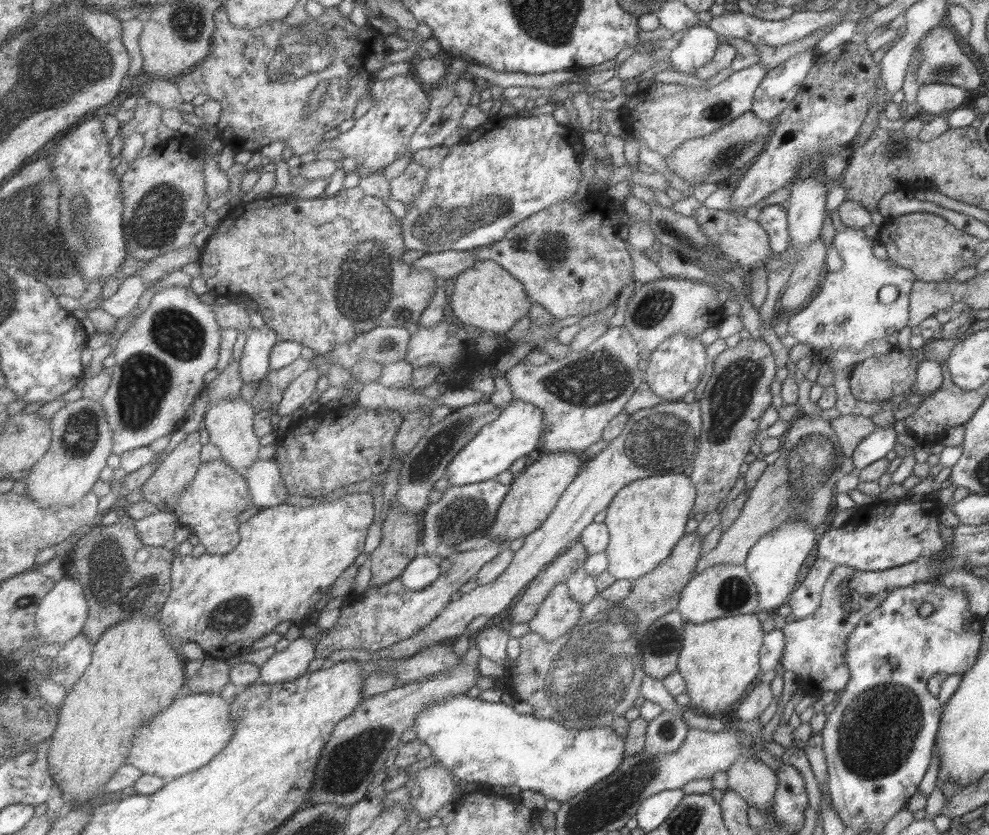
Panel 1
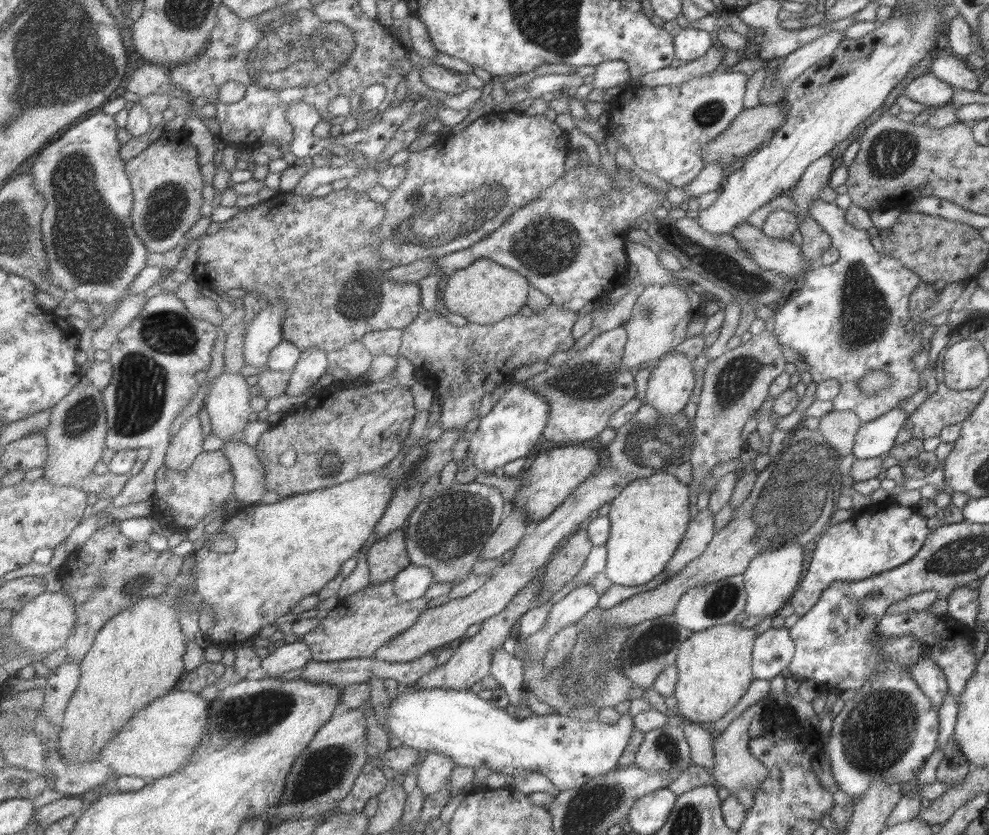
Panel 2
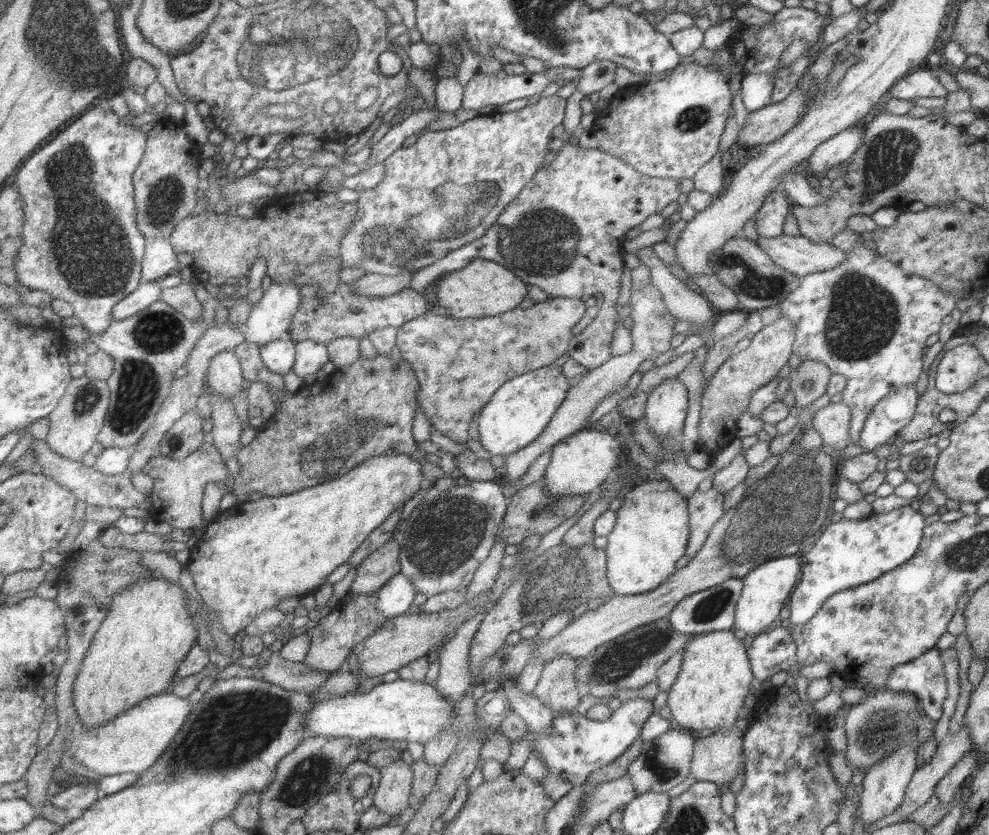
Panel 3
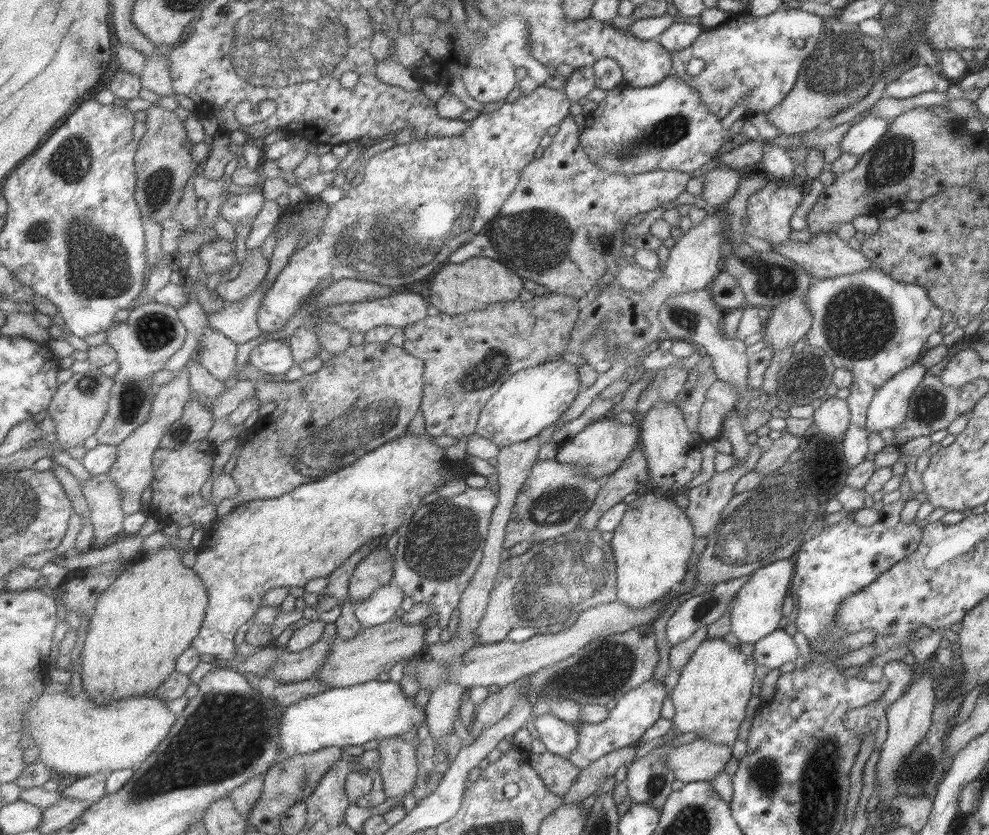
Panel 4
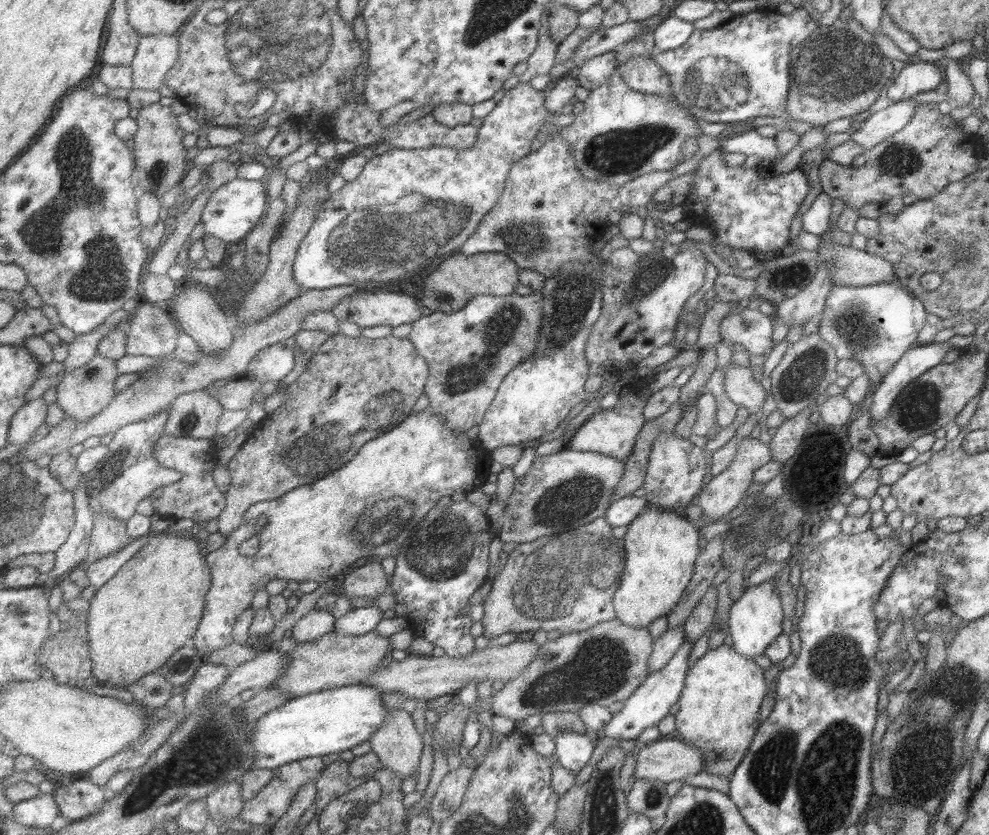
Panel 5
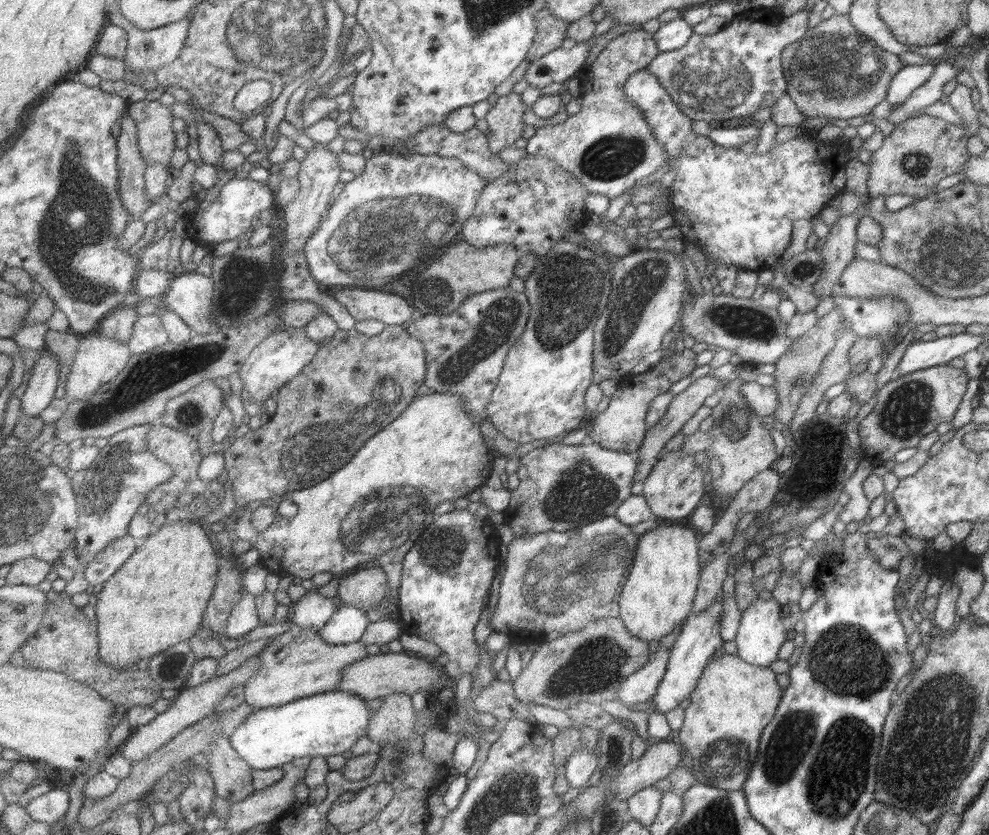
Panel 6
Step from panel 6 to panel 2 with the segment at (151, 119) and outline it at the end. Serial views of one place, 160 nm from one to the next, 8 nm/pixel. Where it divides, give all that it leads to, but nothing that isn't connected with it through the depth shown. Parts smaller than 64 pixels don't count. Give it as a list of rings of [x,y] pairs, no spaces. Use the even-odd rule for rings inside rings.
[[[185,129],[164,130],[159,139],[126,162],[135,190],[135,208],[131,212],[131,219],[149,253],[165,253],[177,248],[201,220],[205,181],[199,155],[198,148],[189,140],[189,133]]]

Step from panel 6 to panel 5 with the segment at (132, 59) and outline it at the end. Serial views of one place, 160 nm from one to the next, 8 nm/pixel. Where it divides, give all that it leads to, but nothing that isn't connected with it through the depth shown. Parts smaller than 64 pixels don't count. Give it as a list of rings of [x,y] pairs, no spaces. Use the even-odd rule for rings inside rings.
[[[179,33],[143,36],[132,64],[134,88],[160,91],[167,84],[166,76],[179,62],[179,57]]]

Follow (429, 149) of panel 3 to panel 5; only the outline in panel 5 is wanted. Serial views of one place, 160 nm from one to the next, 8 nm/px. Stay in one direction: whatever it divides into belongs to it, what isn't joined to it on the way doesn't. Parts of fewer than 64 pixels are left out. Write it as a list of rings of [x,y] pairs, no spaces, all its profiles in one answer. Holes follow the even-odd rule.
[[[520,81],[515,87],[509,89],[504,97],[496,103],[493,110],[483,118],[483,123],[480,126],[476,143],[466,149],[456,149],[448,146],[432,146],[431,148],[418,148],[418,149],[401,149],[390,147],[385,153],[375,155],[367,161],[366,167],[363,172],[353,182],[347,182],[340,190],[332,193],[331,198],[327,199],[323,206],[323,210],[317,212],[315,224],[311,228],[307,237],[303,240],[301,248],[299,248],[297,260],[295,262],[295,281],[299,283],[299,287],[303,292],[312,289],[324,290],[331,289],[339,286],[359,286],[362,290],[366,291],[380,291],[379,288],[387,288],[391,284],[399,284],[403,282],[409,274],[421,274],[423,270],[438,270],[439,266],[446,262],[445,258],[449,259],[456,253],[459,253],[465,243],[475,235],[481,222],[495,207],[502,198],[503,193],[506,192],[506,184],[510,178],[511,169],[514,168],[520,160],[526,158],[531,151],[532,140],[535,140],[546,124],[545,120],[549,116],[553,116],[554,112],[550,111],[547,106],[548,94],[535,87],[529,82]]]

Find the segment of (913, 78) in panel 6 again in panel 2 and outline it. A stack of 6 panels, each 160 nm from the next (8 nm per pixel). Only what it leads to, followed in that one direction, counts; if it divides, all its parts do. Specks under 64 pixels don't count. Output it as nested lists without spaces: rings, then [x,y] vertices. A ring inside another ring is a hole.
[[[926,73],[912,79],[905,86],[902,96],[924,104],[927,109],[943,106],[950,103],[954,88],[946,82],[935,78],[931,73]]]

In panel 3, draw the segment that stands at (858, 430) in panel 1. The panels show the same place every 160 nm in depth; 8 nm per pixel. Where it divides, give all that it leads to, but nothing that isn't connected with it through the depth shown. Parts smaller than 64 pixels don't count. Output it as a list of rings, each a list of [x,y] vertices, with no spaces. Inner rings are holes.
[[[829,402],[823,408],[816,409],[811,424],[825,446],[843,450],[850,444],[850,409],[846,404]]]

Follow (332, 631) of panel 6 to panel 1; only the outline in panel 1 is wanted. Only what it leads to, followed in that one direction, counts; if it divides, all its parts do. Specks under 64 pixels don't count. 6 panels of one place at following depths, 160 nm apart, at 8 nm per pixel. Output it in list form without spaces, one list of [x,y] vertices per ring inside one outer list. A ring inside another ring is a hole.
[[[419,553],[401,576],[408,590],[423,590],[431,586],[441,576],[437,558]]]

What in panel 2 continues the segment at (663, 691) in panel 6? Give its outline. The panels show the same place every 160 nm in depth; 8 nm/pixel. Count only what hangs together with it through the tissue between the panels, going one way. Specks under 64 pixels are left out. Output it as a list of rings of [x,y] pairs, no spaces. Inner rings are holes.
[[[415,686],[405,688],[394,687],[392,690],[395,690],[395,693],[393,693],[395,698],[391,700],[391,704],[389,704],[387,712],[385,712],[387,729],[389,733],[391,733],[393,737],[399,739],[403,745],[410,746],[419,751],[423,750],[423,753],[426,754],[437,753],[437,755],[445,755],[453,759],[456,765],[461,767],[469,767],[474,770],[487,768],[490,772],[503,773],[504,775],[510,776],[510,779],[521,775],[528,775],[533,772],[540,773],[541,775],[548,777],[559,791],[574,789],[575,787],[579,788],[581,785],[585,785],[587,780],[591,780],[599,775],[608,774],[611,770],[616,768],[619,756],[623,753],[634,728],[633,718],[630,718],[627,714],[619,716],[619,719],[617,719],[617,722],[613,725],[607,725],[606,723],[598,722],[595,719],[583,723],[558,713],[545,714],[544,716],[531,714],[526,718],[515,718],[515,716],[511,716],[505,708],[495,706],[490,700],[483,700],[481,696],[477,696],[477,694],[471,692],[471,690],[431,689],[425,687],[423,687],[423,689],[415,689]]]

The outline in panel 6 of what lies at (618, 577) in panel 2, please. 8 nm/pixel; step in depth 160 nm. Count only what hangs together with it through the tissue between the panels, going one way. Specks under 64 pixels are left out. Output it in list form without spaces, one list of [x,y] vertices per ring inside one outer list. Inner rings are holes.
[[[659,520],[654,528],[638,536],[632,565],[618,600],[618,617],[633,636],[647,642],[658,641],[675,625],[681,625],[690,613],[699,577],[695,532]]]

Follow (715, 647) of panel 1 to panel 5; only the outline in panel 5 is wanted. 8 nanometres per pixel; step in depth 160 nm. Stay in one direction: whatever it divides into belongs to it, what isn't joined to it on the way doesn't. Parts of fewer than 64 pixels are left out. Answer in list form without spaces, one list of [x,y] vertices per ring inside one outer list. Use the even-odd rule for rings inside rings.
[[[724,643],[707,651],[699,657],[692,667],[687,669],[683,679],[683,690],[679,694],[677,714],[674,716],[675,731],[683,742],[689,743],[701,754],[703,758],[703,772],[727,778],[733,774],[741,758],[745,756],[755,732],[757,732],[758,710],[762,699],[766,693],[766,686],[762,677],[761,669],[753,659],[744,657],[742,654],[735,652],[733,647]]]

